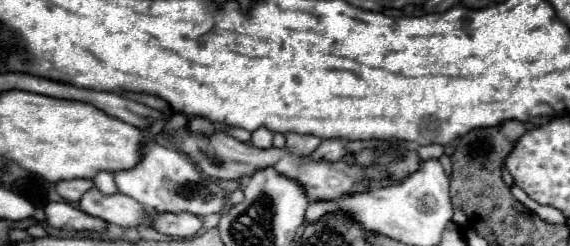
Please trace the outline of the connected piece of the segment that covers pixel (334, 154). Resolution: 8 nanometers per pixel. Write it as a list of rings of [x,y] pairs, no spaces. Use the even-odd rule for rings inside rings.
[[[331,138],[331,140],[323,140],[319,144],[319,148],[311,154],[313,160],[341,160],[347,154],[345,142],[339,138]]]

